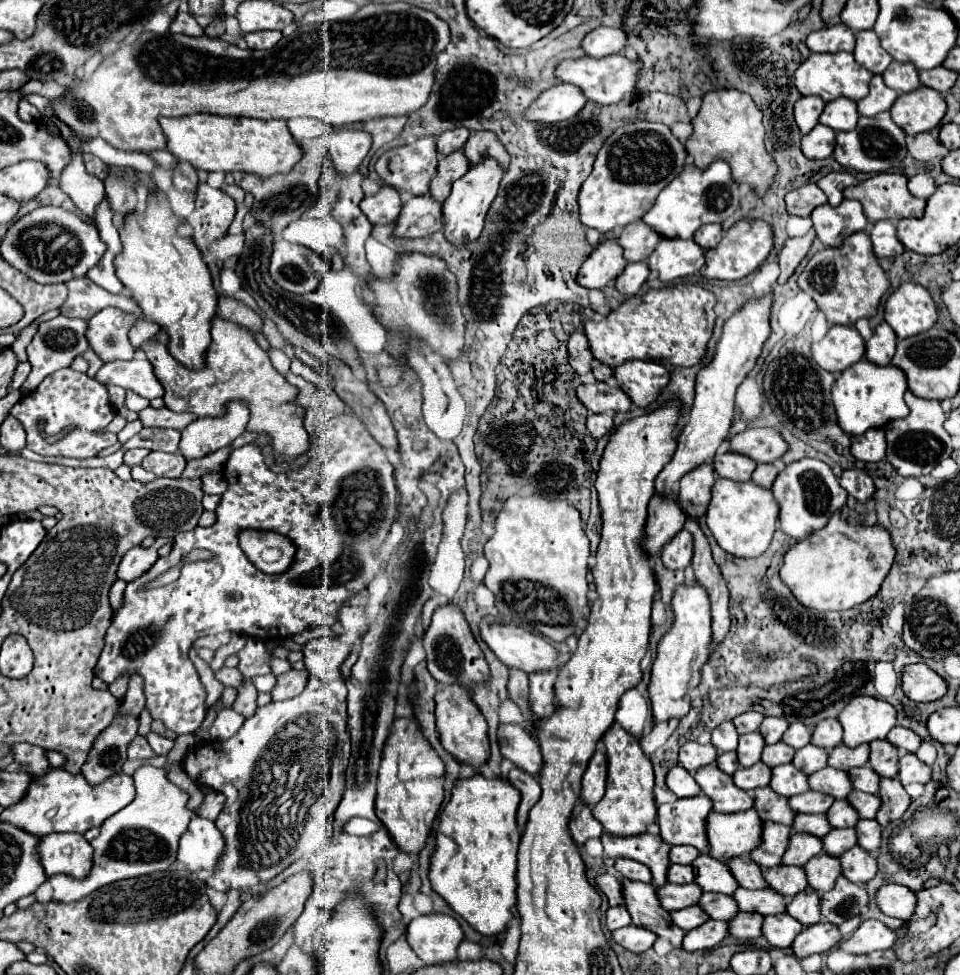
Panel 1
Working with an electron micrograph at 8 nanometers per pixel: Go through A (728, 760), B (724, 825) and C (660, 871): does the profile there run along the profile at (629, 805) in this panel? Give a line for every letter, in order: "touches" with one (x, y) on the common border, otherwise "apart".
A: apart
B: apart
C: touches (624, 836)

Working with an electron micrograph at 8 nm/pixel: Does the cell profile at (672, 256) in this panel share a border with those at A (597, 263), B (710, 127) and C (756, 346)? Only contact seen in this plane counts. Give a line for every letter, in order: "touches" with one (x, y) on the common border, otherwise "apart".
A: apart
B: apart
C: apart

